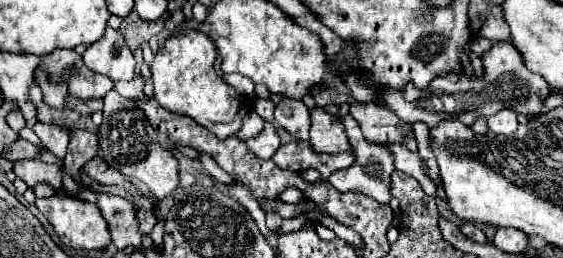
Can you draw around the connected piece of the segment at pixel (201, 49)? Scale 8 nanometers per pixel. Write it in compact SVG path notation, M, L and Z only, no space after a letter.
M186 31L166 39L152 61L154 97L164 109L188 115L218 139L226 139L240 131L242 119L248 113L248 105L232 85L218 77L214 71L214 59L216 45L202 31Z

